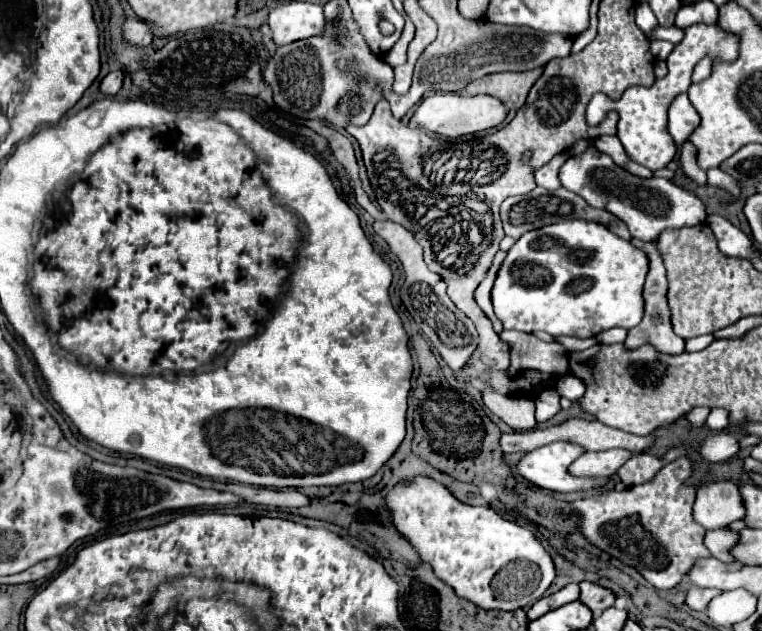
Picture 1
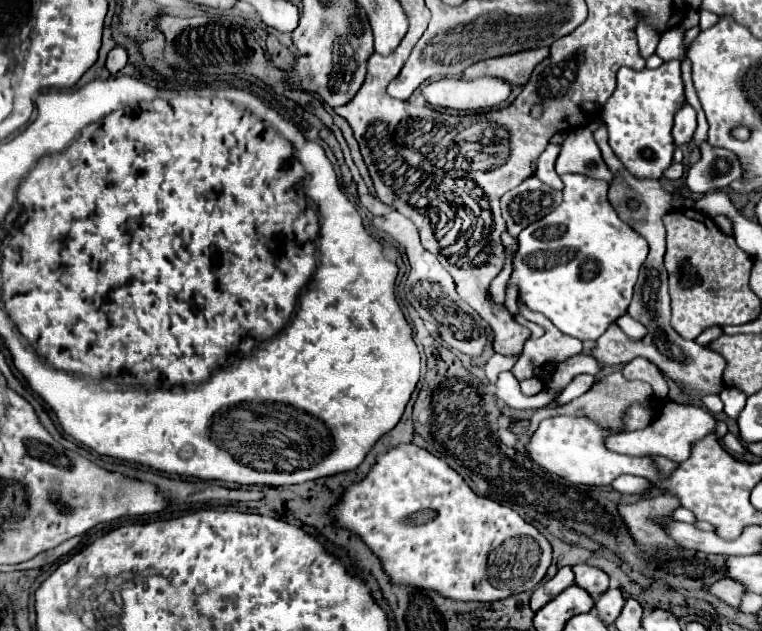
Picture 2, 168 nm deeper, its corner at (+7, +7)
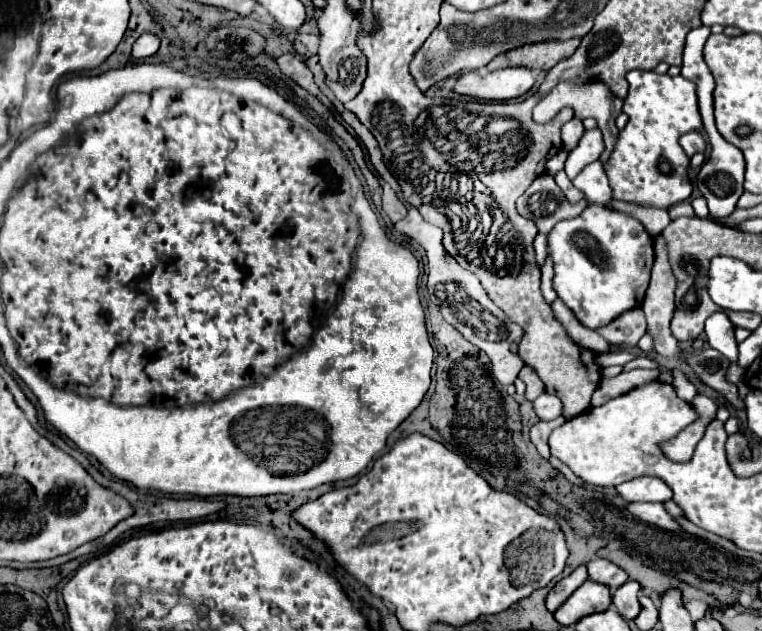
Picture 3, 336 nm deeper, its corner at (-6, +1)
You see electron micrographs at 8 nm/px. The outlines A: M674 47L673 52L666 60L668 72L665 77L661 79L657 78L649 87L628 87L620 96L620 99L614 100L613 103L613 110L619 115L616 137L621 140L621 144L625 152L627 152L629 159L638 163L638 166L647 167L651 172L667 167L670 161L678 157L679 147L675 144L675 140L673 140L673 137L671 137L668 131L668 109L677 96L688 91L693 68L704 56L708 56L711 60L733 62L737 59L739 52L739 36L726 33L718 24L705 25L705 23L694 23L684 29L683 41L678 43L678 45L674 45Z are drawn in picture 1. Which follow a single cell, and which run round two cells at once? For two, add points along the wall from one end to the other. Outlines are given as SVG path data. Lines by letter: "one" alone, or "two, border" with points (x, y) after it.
A: one

